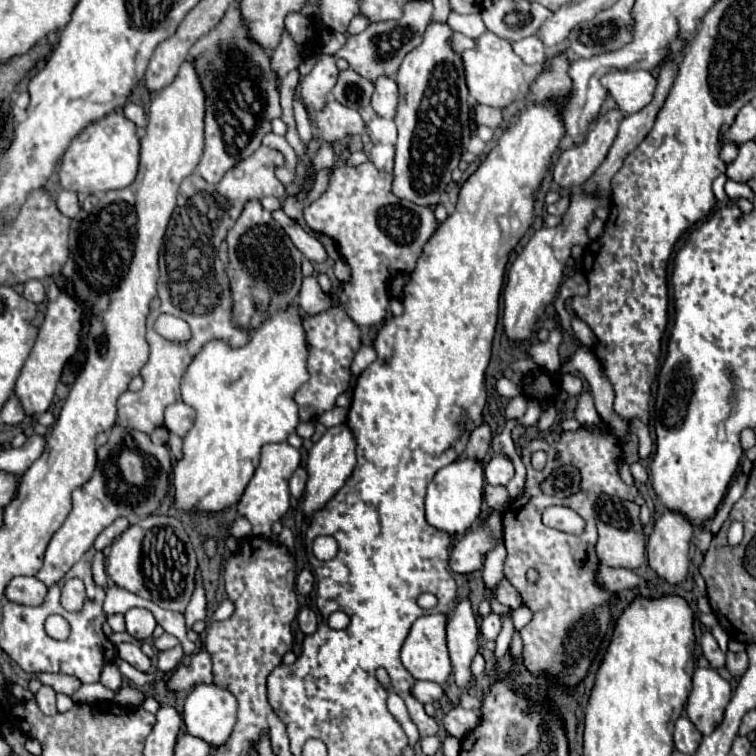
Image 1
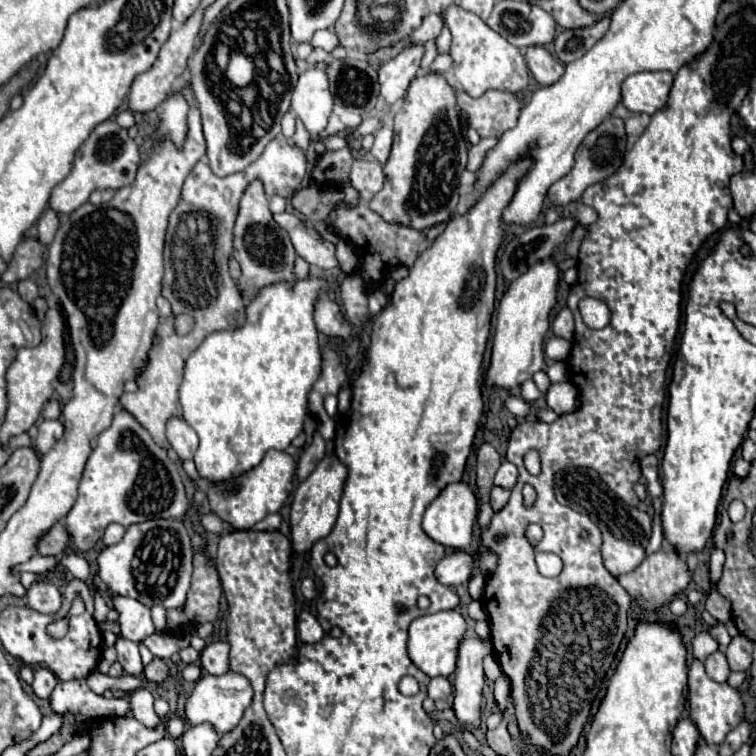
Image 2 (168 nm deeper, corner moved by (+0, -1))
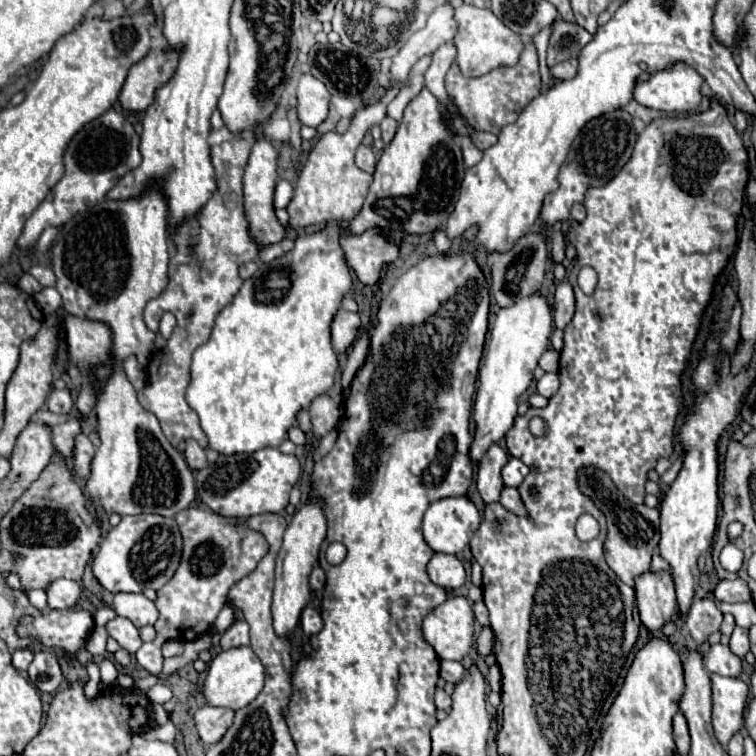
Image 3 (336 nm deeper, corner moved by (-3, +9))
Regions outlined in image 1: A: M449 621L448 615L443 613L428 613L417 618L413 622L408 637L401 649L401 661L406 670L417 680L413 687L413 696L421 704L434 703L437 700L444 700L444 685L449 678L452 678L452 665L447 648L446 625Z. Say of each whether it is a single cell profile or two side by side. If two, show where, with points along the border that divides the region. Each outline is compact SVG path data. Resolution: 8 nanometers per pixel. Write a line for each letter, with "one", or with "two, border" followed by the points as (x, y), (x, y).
A: two, border (417, 681), (420, 679), (431, 680), (443, 686)

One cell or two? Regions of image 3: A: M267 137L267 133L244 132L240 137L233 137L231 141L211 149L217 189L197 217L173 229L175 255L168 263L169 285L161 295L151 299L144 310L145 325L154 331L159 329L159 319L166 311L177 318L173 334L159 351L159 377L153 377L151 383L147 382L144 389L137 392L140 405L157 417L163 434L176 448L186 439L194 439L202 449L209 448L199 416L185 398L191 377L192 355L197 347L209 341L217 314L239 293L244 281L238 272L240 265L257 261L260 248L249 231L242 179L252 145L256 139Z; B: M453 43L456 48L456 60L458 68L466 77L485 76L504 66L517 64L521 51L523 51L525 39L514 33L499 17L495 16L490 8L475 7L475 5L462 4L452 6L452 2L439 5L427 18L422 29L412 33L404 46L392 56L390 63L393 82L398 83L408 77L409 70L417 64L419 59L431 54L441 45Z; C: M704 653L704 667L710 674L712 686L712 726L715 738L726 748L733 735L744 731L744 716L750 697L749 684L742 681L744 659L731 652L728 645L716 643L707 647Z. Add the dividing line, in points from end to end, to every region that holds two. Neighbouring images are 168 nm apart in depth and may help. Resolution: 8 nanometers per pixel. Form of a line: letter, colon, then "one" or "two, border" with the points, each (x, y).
A: one
B: two, border (455, 7), (453, 9), (453, 18), (457, 22), (457, 31), (452, 40), (453, 42)
C: two, border (710, 674), (715, 673), (739, 678)

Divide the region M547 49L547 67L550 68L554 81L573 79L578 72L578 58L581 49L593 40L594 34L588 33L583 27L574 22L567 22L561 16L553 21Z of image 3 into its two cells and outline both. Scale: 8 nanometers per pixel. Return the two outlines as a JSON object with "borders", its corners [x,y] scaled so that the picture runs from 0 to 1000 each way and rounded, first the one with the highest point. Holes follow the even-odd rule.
{"borders":[[[[742,21],[731,28],[724,65],[724,89],[729,90],[743,81],[766,77],[767,67],[784,53],[786,45],[778,44],[759,29],[750,29]]],[[[757,77],[728,90],[733,107],[758,104],[765,95],[765,77]]]]}

